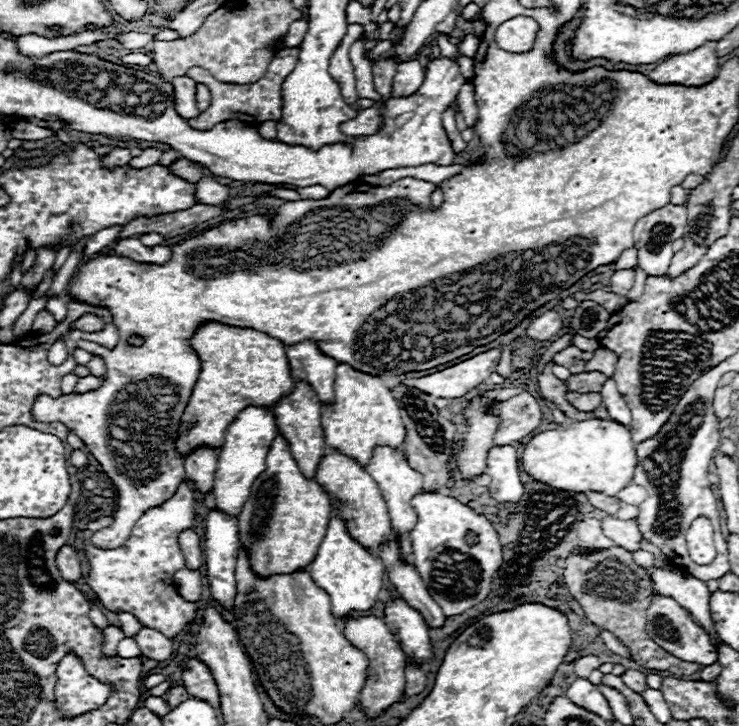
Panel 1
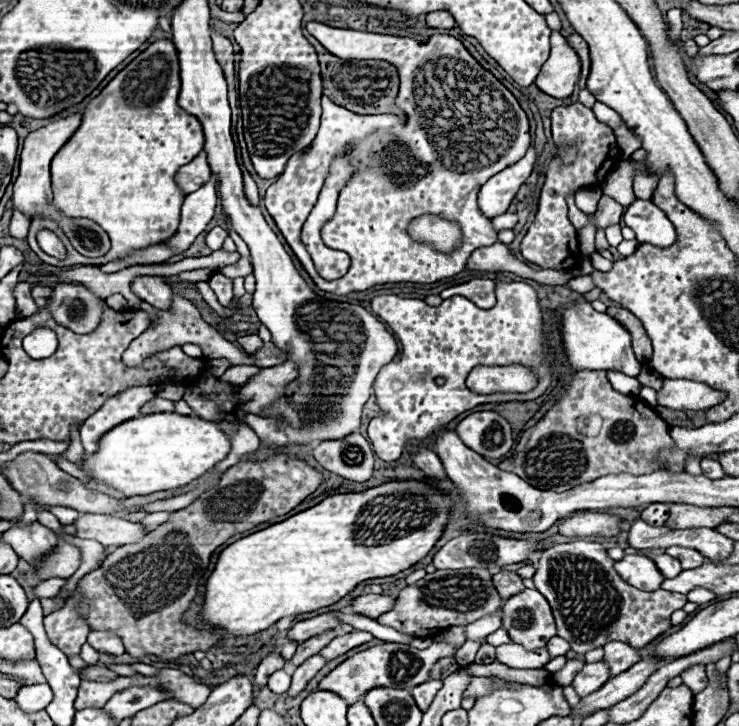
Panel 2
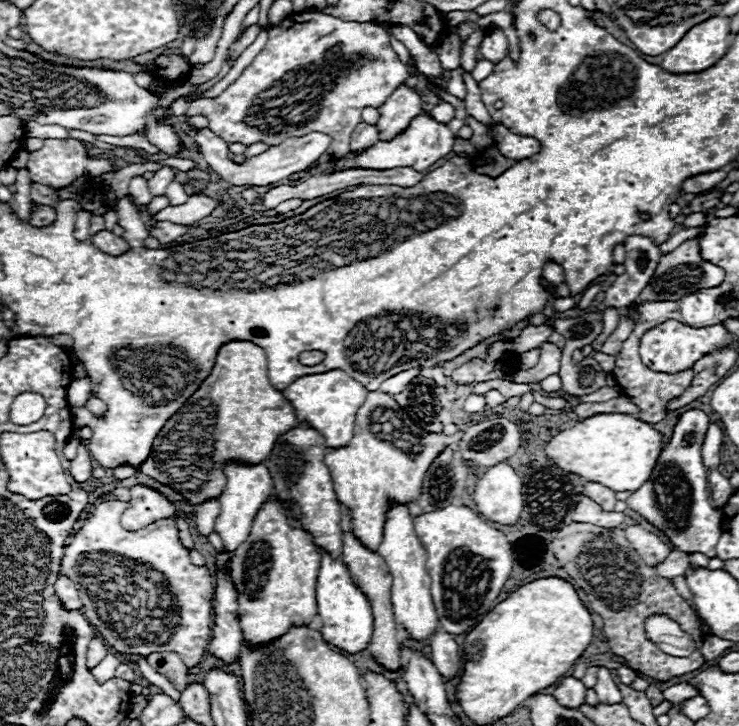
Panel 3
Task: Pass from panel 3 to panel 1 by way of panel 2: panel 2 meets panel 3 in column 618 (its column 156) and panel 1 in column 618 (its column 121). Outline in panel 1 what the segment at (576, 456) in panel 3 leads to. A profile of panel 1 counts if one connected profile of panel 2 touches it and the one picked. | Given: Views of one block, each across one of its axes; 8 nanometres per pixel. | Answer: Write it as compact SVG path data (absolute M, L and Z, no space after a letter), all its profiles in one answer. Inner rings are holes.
M590 418L584 422L574 422L570 426L558 426L556 430L546 430L530 438L522 452L522 470L534 480L548 484L564 492L602 492L606 496L616 496L624 486L630 484L636 468L636 450L630 438L630 430L614 420Z

